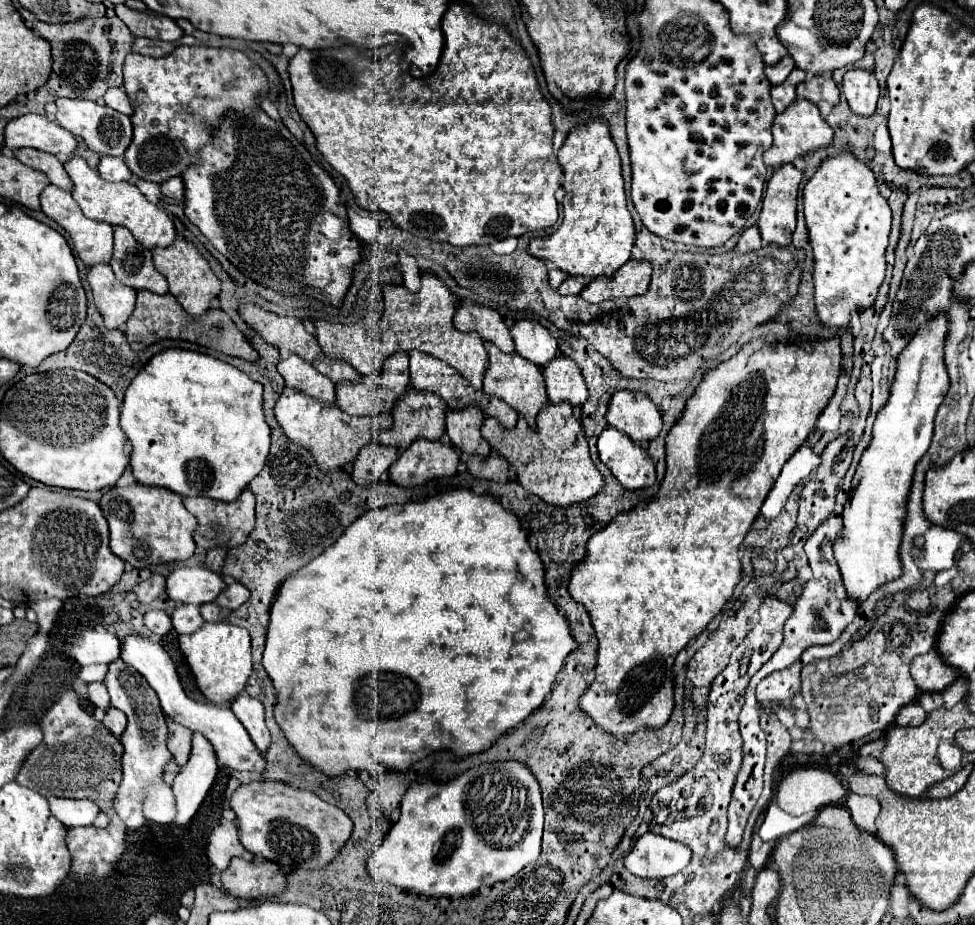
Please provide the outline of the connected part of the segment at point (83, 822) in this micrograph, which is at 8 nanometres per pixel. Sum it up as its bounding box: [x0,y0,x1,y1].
[48,798,100,826]

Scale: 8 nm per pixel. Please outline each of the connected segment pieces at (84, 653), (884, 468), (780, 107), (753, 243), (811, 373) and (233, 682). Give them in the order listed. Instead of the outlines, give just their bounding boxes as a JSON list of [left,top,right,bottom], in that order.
[[64,626,120,666],[834,312,950,602],[772,68,806,114],[736,226,762,254],[568,338,840,736],[180,622,252,704]]

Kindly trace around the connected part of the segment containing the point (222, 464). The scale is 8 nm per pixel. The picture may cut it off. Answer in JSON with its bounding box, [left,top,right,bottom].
[120,348,270,502]

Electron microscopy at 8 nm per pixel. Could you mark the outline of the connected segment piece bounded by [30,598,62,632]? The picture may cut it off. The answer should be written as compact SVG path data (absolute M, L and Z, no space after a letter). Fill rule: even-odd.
M48 598L48 600L34 602L30 606L38 614L38 626L40 626L40 630L42 632L50 632L50 628L54 626L54 620L56 620L56 614L58 614L62 602L58 598Z

